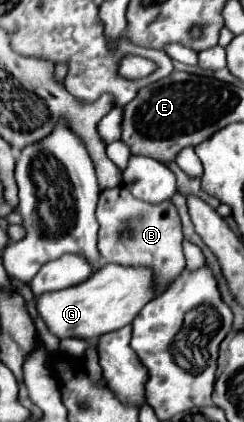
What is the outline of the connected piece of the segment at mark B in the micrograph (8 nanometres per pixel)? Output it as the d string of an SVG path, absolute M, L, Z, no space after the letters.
M116 185L114 189L100 193L96 219L100 223L98 251L104 263L152 267L156 273L158 291L168 289L174 277L186 267L182 253L182 221L172 201L164 201L162 205L148 205L146 201L138 201L126 189L126 185Z

